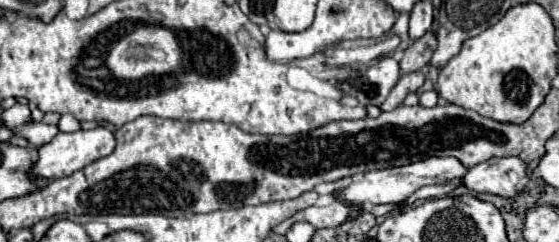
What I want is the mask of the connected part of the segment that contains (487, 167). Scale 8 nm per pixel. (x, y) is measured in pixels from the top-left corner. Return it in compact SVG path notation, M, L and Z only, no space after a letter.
M503 157L489 159L479 167L473 167L461 179L463 187L477 193L495 193L501 197L515 197L527 183L529 173L521 159Z

